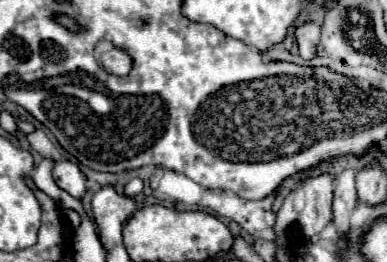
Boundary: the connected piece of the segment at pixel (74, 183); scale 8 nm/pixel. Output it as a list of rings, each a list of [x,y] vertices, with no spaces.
[[[62,160],[62,162],[54,162],[54,170],[52,170],[52,176],[56,180],[56,184],[66,190],[68,194],[72,194],[74,198],[82,198],[86,188],[84,188],[84,176],[82,172],[78,170],[76,164],[68,162],[68,160]]]

